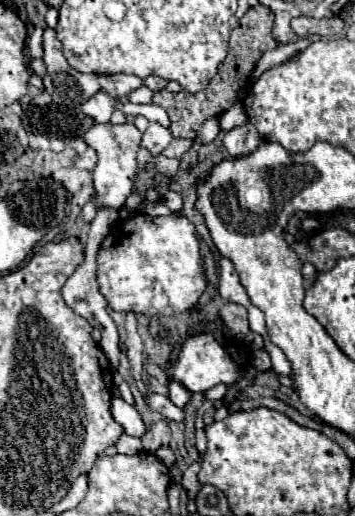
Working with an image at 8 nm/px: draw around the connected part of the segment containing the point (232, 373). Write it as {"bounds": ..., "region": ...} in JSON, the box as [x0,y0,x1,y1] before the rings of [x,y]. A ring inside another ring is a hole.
{"bounds":[167,333,249,393],"region":[[[203,333],[197,337],[189,337],[185,341],[177,363],[169,367],[167,375],[169,375],[169,379],[185,385],[189,391],[199,393],[199,391],[207,391],[219,383],[227,383],[227,385],[237,383],[243,377],[243,371],[239,373],[239,365],[245,365],[247,359],[249,359],[249,353],[245,349],[239,347],[239,351],[237,351],[235,347],[223,347],[215,341],[215,337],[211,333]]]}

